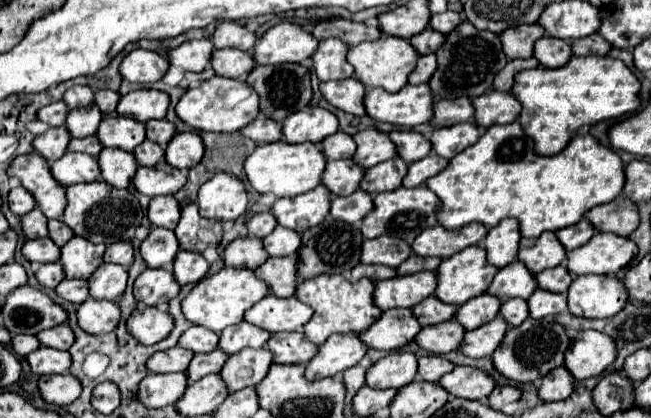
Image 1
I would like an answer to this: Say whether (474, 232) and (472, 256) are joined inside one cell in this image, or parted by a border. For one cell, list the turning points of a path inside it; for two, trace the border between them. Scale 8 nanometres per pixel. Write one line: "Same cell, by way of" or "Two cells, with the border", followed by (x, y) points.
Two cells, with the border (442, 260), (452, 257), (453, 255), (455, 255), (455, 253), (460, 253), (463, 249), (465, 249), (465, 247), (470, 247), (478, 244), (481, 245)

